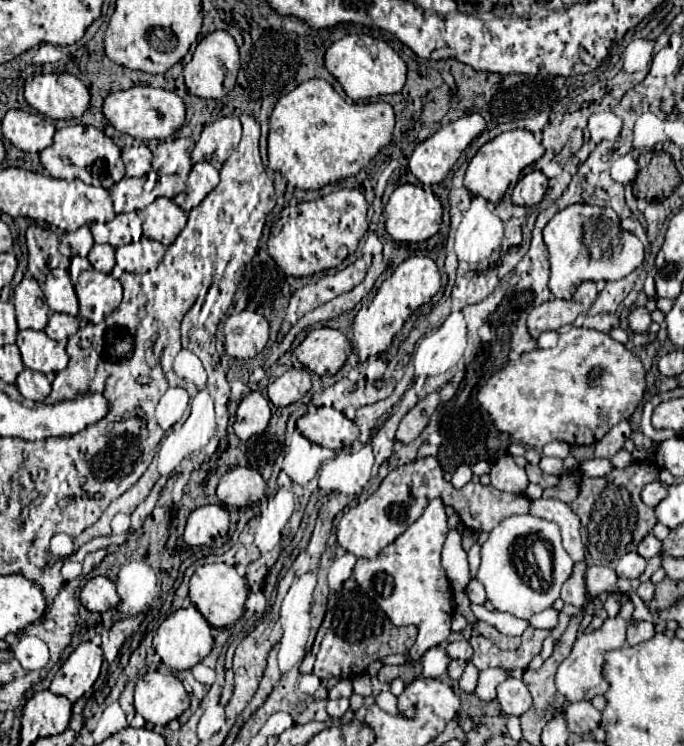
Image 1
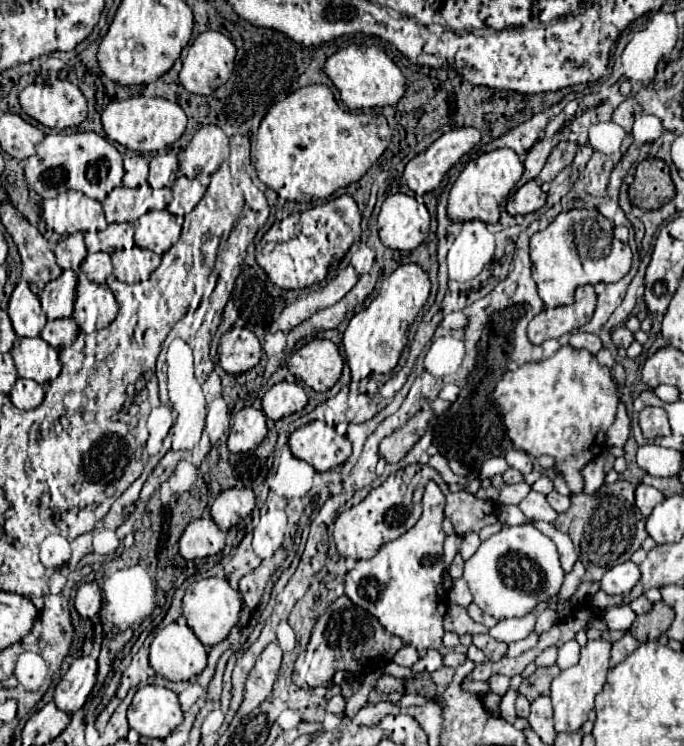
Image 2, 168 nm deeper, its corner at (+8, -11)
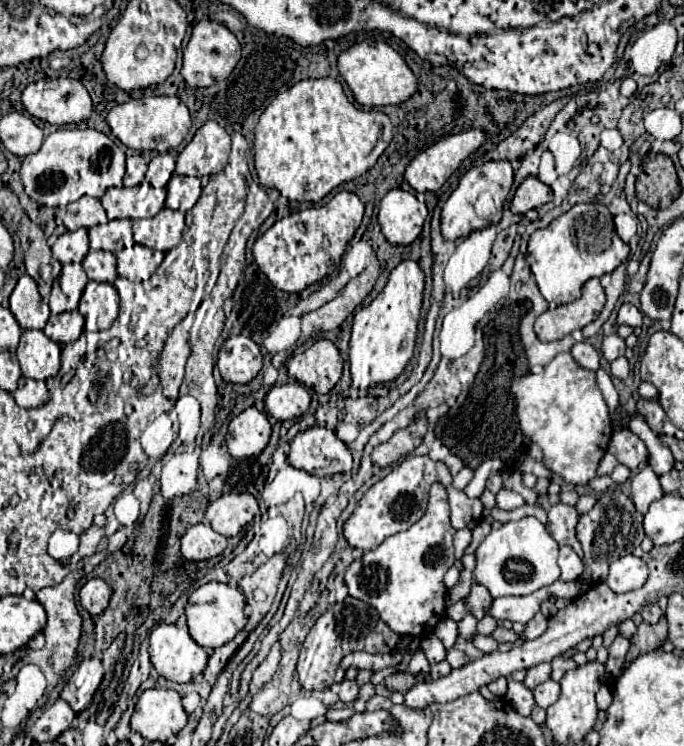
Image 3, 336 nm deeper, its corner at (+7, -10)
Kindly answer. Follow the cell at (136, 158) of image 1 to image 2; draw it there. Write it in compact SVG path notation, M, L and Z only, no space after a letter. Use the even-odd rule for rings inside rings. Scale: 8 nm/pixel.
M127 155L123 162L125 175L122 183L125 187L135 188L141 187L143 183L147 182L147 167L149 161L143 155Z

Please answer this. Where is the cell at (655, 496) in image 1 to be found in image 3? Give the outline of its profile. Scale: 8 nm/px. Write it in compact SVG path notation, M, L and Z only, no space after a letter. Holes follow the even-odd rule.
M646 464L634 478L632 478L632 488L630 488L630 498L636 506L638 512L646 514L648 506L662 498L662 488L660 488L660 482L658 482L658 476L654 474L649 464Z

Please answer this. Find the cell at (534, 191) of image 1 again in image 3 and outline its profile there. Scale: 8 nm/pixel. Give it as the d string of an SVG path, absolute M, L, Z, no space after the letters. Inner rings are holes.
M528 176L516 190L512 202L510 202L510 210L514 214L526 214L532 208L540 208L544 204L548 204L552 200L552 188L546 186L544 182L540 182L534 176Z

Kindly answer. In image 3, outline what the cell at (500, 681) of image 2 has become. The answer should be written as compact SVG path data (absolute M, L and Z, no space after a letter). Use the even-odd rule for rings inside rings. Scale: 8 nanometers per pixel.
M510 680L508 682L508 694L506 694L506 700L514 706L514 710L516 712L520 712L522 716L528 716L530 712L532 712L532 708L534 708L534 694L532 694L532 690L528 690L524 684L520 684L520 682L514 682L514 680Z

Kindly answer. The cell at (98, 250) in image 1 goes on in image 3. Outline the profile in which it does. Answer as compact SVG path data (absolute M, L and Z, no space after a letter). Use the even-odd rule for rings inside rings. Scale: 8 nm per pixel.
M106 250L88 252L82 266L84 266L88 278L94 282L110 282L112 284L118 276L116 274L116 256Z

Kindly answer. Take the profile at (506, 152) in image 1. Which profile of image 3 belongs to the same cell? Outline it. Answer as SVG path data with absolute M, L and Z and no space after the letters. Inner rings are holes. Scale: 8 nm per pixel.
M486 162L482 166L474 166L472 170L468 170L462 176L458 188L444 202L442 218L440 218L444 240L454 242L456 238L470 236L476 230L496 224L502 218L502 206L512 188L512 178L514 178L514 170L510 162Z

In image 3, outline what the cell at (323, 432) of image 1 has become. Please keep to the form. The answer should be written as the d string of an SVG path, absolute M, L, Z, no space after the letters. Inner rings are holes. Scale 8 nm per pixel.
M316 426L294 436L290 442L288 462L298 470L306 470L312 476L324 478L350 472L352 454L332 430Z

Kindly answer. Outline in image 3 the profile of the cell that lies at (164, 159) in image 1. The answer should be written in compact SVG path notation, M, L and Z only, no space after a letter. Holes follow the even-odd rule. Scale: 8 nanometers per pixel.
M158 154L152 158L152 162L148 164L146 172L146 180L150 182L154 188L164 188L168 184L168 180L174 172L174 158L170 154Z

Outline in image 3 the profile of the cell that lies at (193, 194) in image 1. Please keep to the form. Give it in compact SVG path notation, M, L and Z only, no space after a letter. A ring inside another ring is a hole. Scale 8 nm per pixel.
M172 174L166 190L168 190L166 208L188 212L200 198L200 180L190 178L190 176Z

